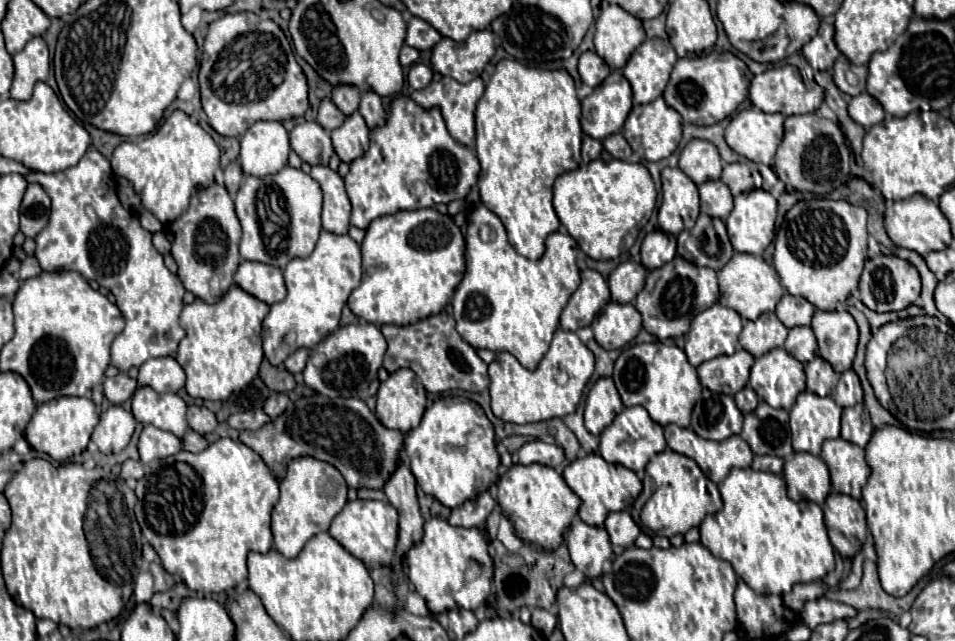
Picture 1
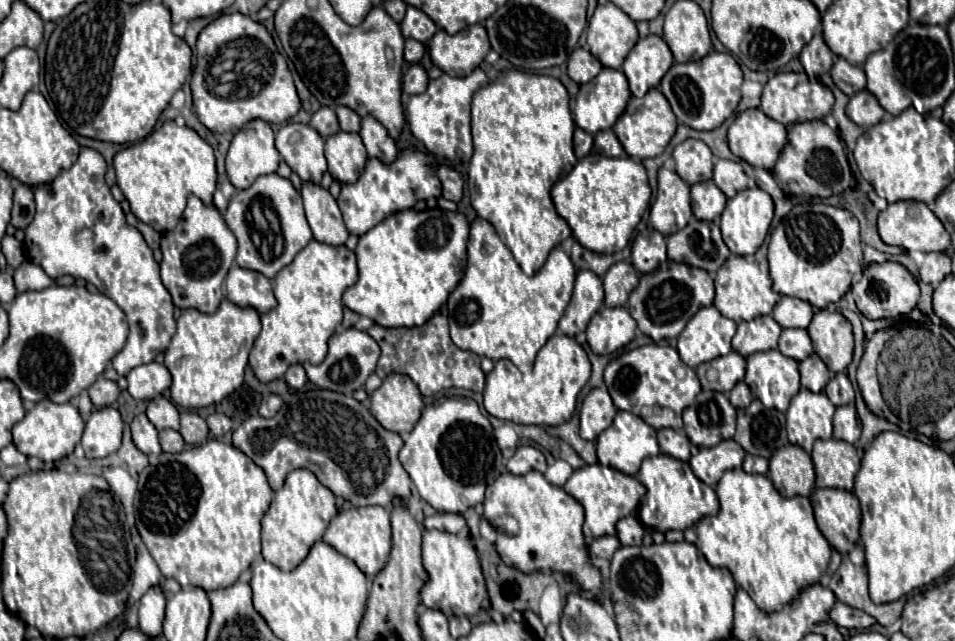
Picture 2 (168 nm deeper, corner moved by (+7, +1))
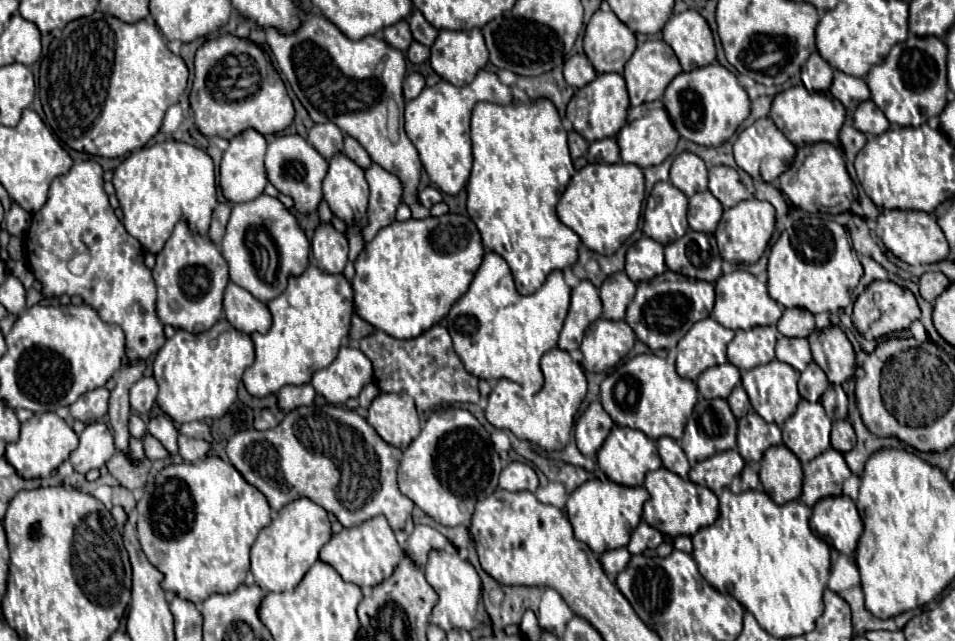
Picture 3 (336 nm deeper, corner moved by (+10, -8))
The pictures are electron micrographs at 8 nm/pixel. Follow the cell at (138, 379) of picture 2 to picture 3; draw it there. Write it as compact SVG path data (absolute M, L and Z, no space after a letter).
M143 377L131 387L131 407L139 415L147 415L157 397L157 383L153 377Z

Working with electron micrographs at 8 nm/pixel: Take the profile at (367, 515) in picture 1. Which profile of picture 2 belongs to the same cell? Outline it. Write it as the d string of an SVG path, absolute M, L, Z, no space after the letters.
M362 506L342 510L328 524L324 532L324 542L336 548L346 558L350 558L352 562L356 562L356 566L366 576L376 576L388 562L390 554L390 512L382 506Z

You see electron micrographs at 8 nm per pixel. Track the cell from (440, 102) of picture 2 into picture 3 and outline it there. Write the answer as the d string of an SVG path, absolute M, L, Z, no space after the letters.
M481 69L473 83L465 87L455 87L441 79L433 87L425 87L417 99L405 105L405 133L419 151L421 163L429 179L449 195L457 195L469 179L471 173L471 137L469 123L475 103L489 101L499 105L509 105L513 101L511 87L501 83L497 73Z

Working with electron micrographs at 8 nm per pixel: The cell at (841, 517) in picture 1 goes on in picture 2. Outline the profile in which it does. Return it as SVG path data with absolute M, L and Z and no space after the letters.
M816 488L810 496L810 502L814 506L816 524L830 546L840 554L848 554L860 536L858 498L846 490Z

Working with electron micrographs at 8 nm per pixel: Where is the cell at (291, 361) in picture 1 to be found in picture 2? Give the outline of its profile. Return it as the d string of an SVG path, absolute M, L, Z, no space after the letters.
M292 364L288 370L286 370L286 382L288 382L288 386L292 386L292 388L302 388L304 384L306 384L306 372L304 372L304 368L302 368L302 364Z

